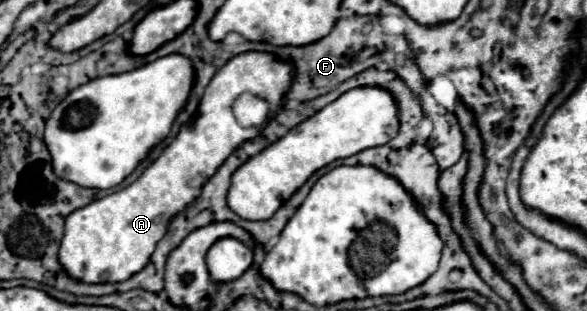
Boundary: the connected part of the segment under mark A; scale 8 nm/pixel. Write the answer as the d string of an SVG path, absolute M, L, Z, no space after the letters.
M245 52L231 58L207 84L199 108L191 122L181 126L175 140L153 160L137 182L113 192L101 200L75 210L65 218L65 234L57 252L57 260L71 278L87 284L123 282L137 274L151 258L155 244L165 236L167 226L189 202L201 194L203 182L209 180L225 158L255 136L255 128L243 128L233 116L233 102L243 92L269 102L271 112L281 110L281 98L293 80L293 66L265 52Z

